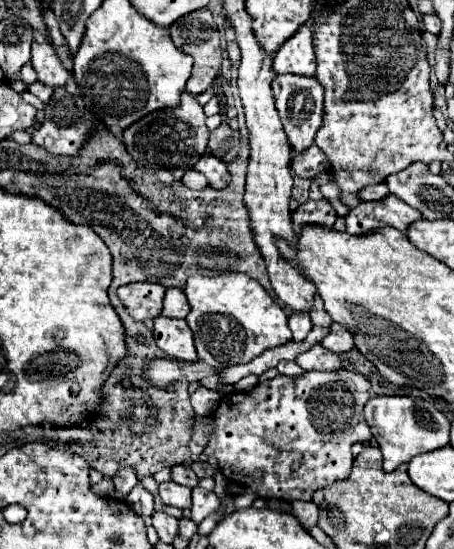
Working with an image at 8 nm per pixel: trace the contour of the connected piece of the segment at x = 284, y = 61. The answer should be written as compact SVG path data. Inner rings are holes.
M304 23L298 31L282 43L282 49L274 55L274 71L276 73L296 73L312 77L316 71L316 57L312 49L312 31Z

